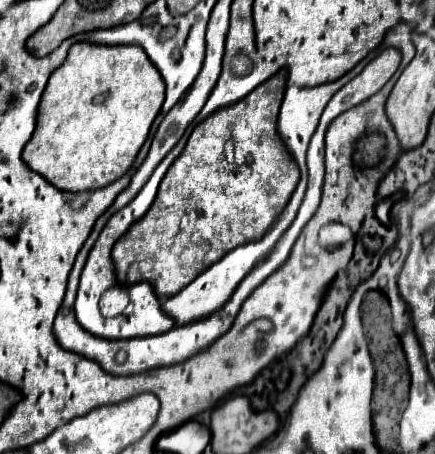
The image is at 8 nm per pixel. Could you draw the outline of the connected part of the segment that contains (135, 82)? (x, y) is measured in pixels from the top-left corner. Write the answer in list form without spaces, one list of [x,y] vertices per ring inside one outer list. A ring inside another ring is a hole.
[[[79,42],[71,46],[65,62],[51,74],[39,104],[37,128],[23,148],[23,160],[53,186],[67,192],[83,192],[109,186],[133,164],[145,144],[151,124],[165,98],[165,82],[141,46],[95,46]]]

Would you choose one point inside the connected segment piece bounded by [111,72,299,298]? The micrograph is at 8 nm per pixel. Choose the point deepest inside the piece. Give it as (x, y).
(206, 205)

